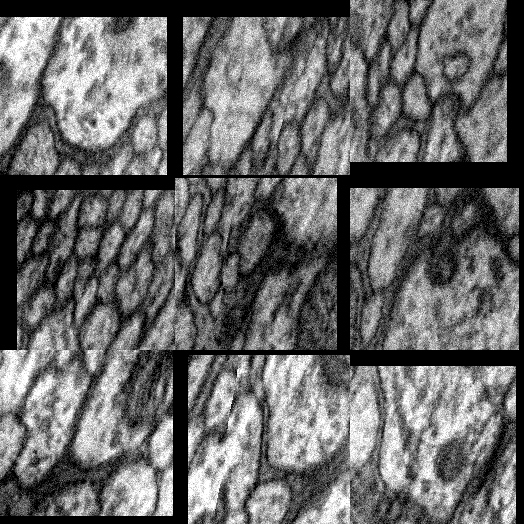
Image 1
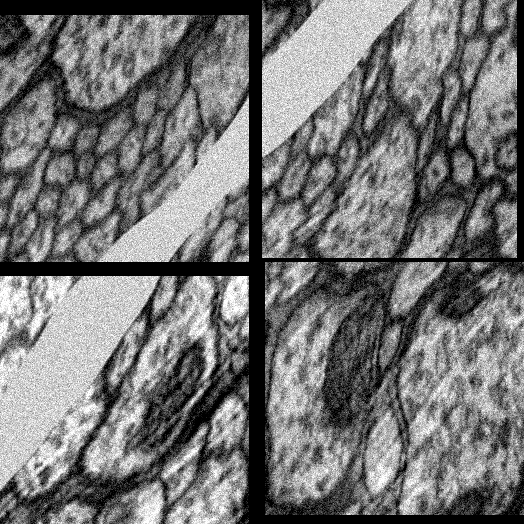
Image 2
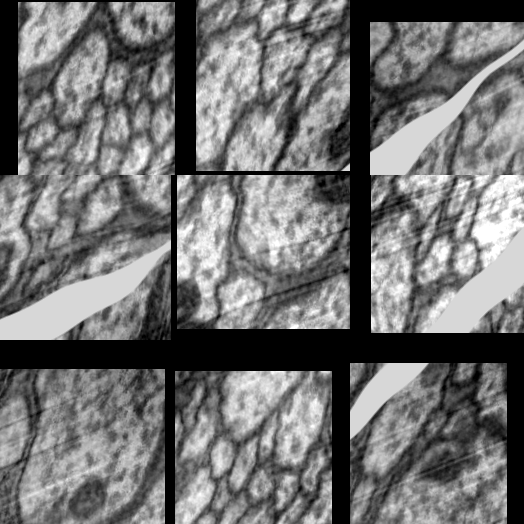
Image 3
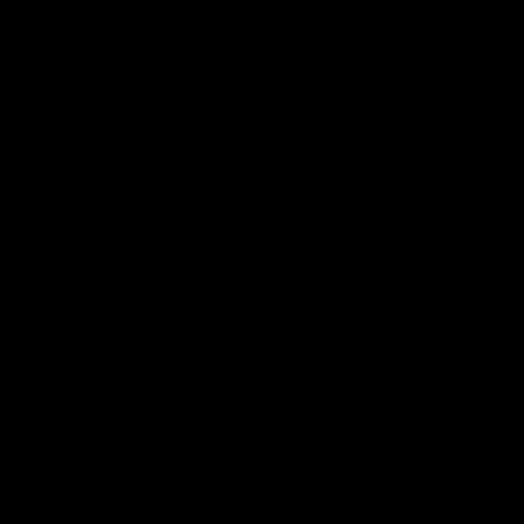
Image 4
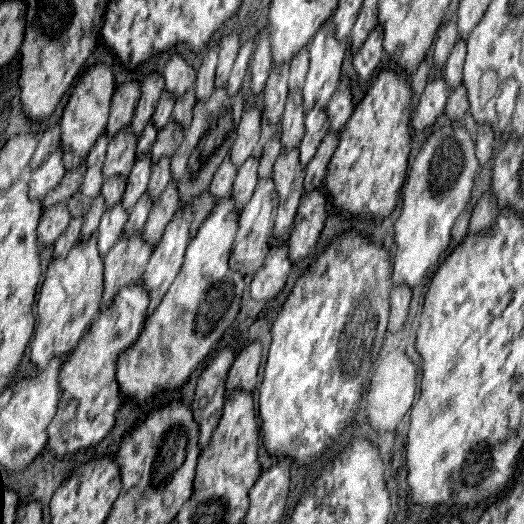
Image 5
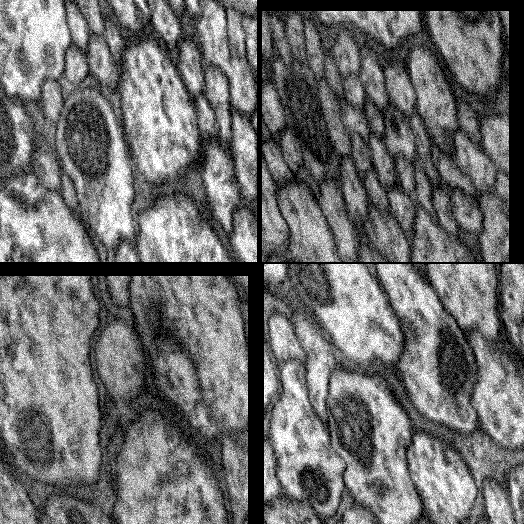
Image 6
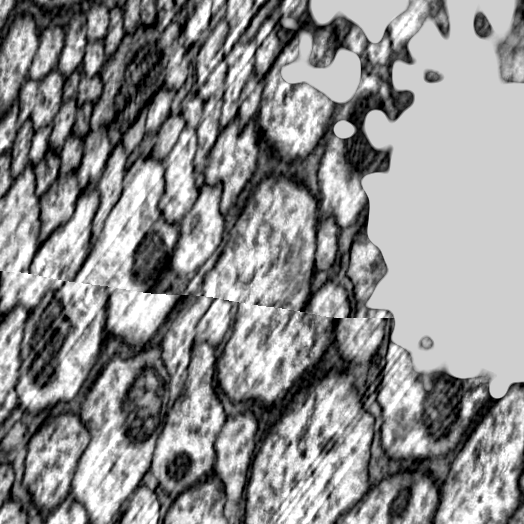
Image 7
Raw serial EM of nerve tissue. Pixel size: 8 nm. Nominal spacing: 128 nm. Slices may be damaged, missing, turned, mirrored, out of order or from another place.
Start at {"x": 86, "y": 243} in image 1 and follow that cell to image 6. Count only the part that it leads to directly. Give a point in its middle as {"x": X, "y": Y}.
{"x": 404, "y": 177}

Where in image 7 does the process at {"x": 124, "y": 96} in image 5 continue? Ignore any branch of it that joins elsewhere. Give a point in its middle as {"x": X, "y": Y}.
{"x": 53, "y": 40}

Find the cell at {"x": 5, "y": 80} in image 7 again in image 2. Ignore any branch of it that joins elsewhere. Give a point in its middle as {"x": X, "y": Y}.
{"x": 25, "y": 132}

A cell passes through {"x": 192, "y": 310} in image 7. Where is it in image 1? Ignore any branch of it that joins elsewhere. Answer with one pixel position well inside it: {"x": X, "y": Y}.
{"x": 163, "y": 444}

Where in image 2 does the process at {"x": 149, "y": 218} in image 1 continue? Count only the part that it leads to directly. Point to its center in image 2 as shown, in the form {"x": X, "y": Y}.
{"x": 103, "y": 203}

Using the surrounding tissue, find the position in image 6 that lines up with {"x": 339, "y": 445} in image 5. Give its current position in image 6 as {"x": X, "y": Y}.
{"x": 170, "y": 436}

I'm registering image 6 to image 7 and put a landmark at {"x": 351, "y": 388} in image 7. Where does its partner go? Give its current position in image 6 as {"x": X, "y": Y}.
{"x": 130, "y": 405}

